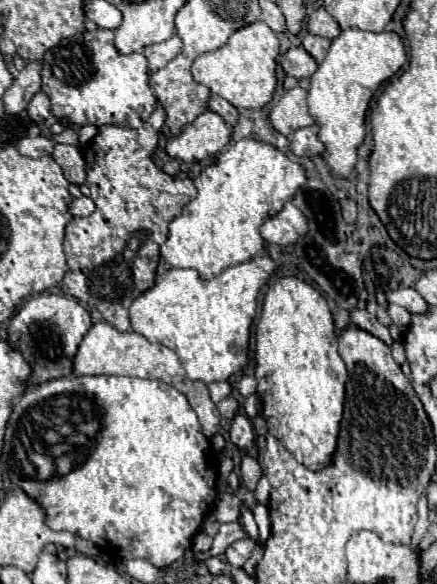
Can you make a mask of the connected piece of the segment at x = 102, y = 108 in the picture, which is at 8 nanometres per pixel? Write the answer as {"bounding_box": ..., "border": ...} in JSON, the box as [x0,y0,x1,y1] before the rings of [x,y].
{"bounding_box":[42,30,156,128],"border":[[[94,30],[82,32],[70,38],[62,38],[58,46],[44,54],[42,62],[42,92],[52,102],[52,114],[58,120],[68,120],[74,126],[92,124],[96,128],[104,124],[120,124],[128,128],[140,128],[156,108],[156,98],[148,86],[148,66],[146,58],[140,52],[134,54],[120,54],[114,46],[114,32],[110,30]]]}

